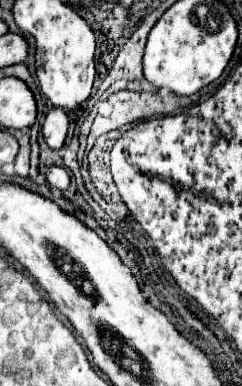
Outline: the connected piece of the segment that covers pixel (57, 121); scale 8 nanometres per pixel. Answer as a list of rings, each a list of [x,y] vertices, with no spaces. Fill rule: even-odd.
[[[53,107],[47,115],[45,115],[45,123],[43,123],[43,139],[51,149],[61,149],[67,137],[67,113],[61,107]]]

